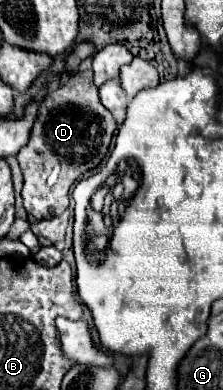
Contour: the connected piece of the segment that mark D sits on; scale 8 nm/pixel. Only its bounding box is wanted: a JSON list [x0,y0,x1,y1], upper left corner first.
[18,69,116,219]

